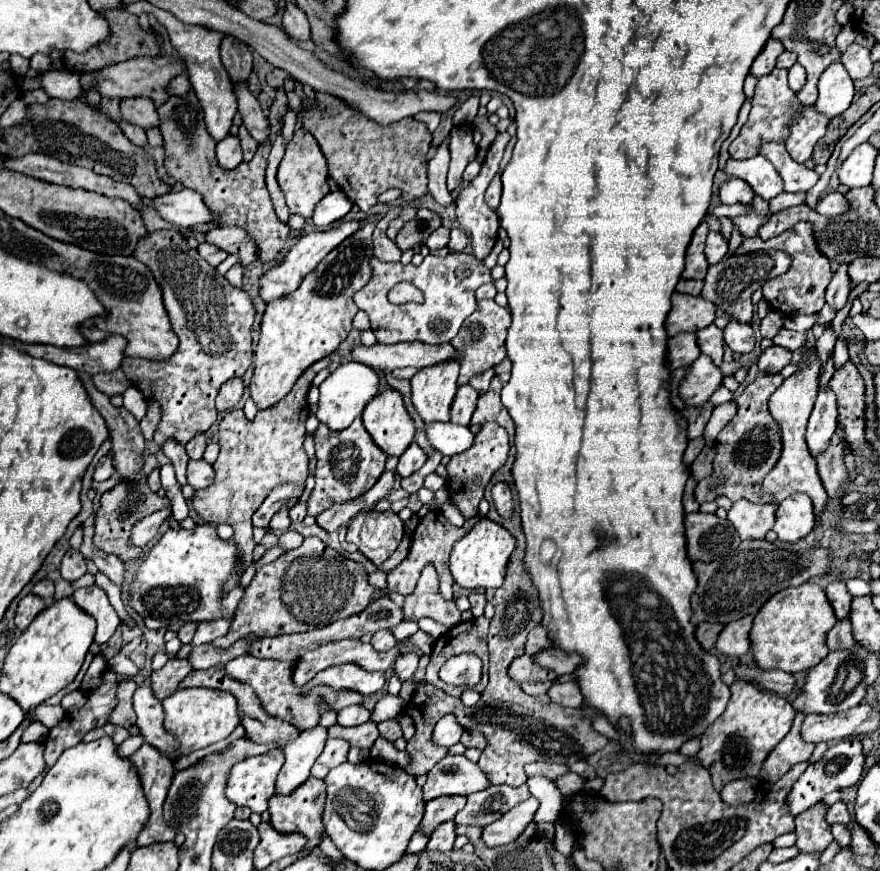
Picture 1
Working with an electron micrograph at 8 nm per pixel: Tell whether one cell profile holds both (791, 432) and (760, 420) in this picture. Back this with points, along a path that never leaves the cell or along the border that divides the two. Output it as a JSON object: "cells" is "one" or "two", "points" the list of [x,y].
{"cells":"two","points":[[773,468],[781,452],[781,434],[778,423],[770,414],[769,399],[781,386]]}

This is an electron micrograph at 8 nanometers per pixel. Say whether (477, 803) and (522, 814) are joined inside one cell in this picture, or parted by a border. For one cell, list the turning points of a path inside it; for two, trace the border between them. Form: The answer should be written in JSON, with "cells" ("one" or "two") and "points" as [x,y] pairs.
{"cells":"two","points":[[482,828],[501,818],[507,812],[507,809],[512,809],[514,806],[531,798],[531,796]]}

